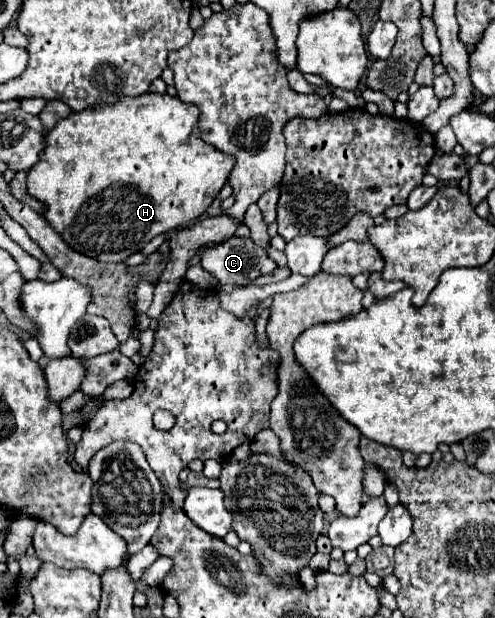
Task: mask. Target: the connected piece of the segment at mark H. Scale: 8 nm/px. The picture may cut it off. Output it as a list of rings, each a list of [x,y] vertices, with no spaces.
[[[168,93],[120,99],[116,105],[94,107],[88,113],[88,117],[82,117],[84,113],[70,113],[48,131],[46,151],[42,151],[42,159],[26,177],[28,193],[46,203],[46,221],[66,245],[86,257],[122,263],[132,253],[142,251],[152,237],[198,219],[218,197],[234,167],[230,155],[202,143],[198,135],[198,109]]]

